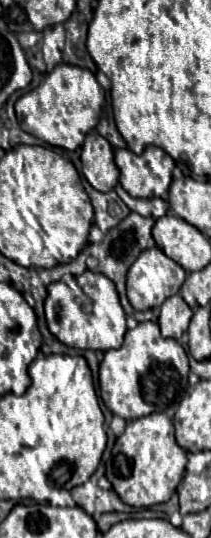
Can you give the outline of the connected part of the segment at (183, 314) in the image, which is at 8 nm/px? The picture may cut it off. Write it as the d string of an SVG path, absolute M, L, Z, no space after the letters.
M179 294L171 296L161 306L161 314L159 314L161 334L165 338L179 340L183 336L183 332L187 330L191 316L193 316L193 310L187 306L187 302Z

